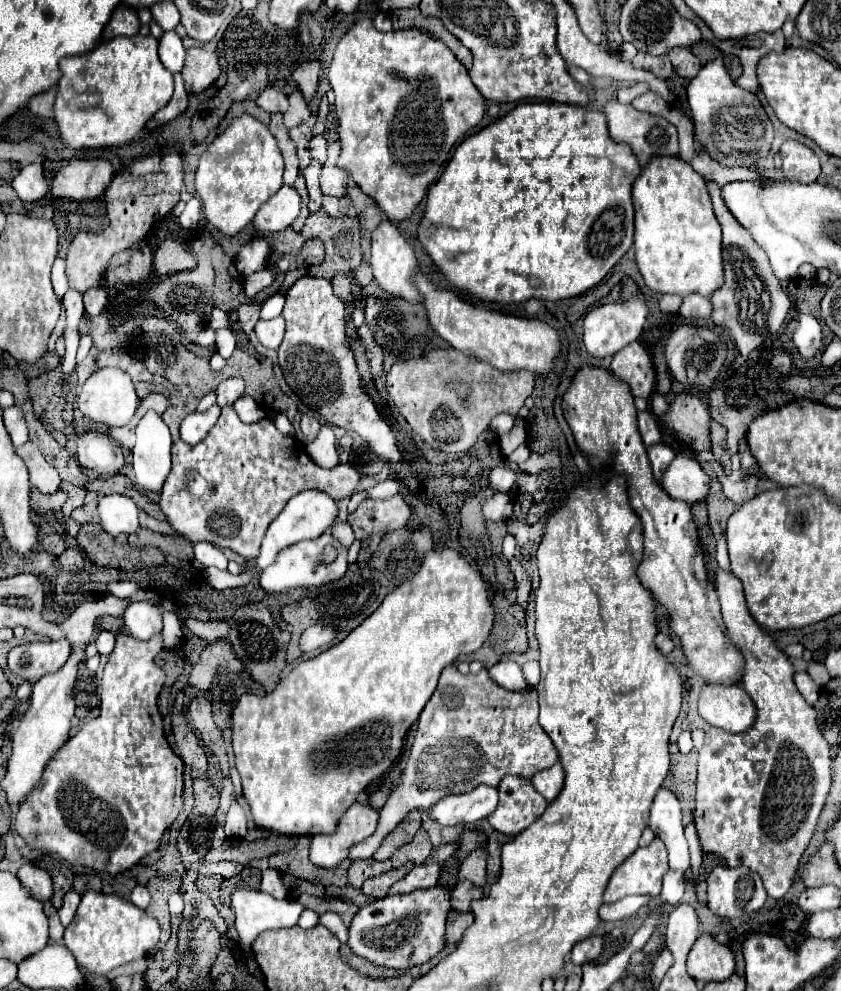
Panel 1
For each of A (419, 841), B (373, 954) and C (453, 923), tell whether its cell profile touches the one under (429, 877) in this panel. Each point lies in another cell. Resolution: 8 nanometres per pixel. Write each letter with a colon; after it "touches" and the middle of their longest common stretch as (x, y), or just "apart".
A: touches (420, 864)
B: touches (412, 891)
C: apart

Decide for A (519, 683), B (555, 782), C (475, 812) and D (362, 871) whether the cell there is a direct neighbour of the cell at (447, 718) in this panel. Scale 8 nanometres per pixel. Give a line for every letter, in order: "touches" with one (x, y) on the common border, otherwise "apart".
A: touches (504, 687)
B: touches (543, 769)
C: touches (463, 793)
D: touches (362, 858)

